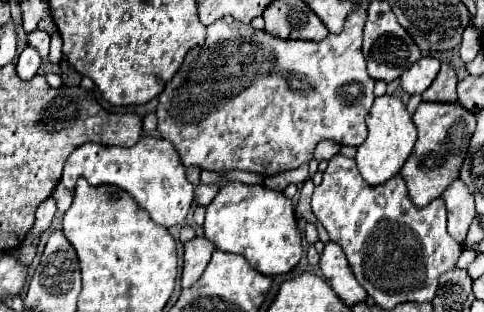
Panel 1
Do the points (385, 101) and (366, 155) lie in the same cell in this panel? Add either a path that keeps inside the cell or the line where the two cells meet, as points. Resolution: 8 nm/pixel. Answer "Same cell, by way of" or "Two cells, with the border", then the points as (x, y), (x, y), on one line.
Same cell, by way of (379, 136)

